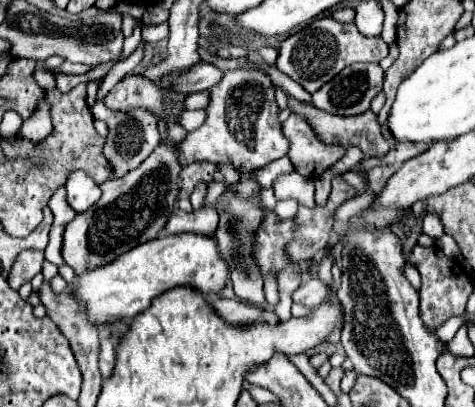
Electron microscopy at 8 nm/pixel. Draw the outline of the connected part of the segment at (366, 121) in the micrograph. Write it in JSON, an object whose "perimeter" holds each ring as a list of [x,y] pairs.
{"perimeter":[[[288,96],[288,108],[292,110],[292,114],[304,114],[304,118],[308,118],[308,124],[312,126],[312,130],[316,130],[316,134],[320,134],[322,142],[340,142],[344,148],[356,146],[364,152],[366,158],[382,158],[388,154],[390,144],[386,144],[382,130],[376,122],[376,114],[372,110],[364,112],[364,114],[356,114],[356,116],[332,116],[324,110],[316,110],[312,104],[304,104],[292,96]]]}

